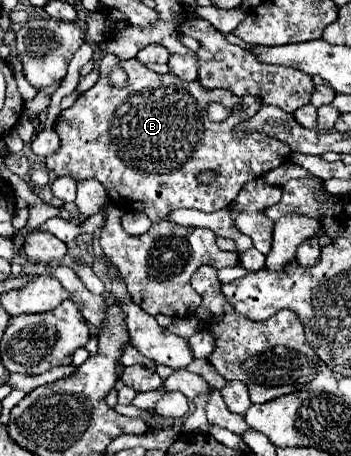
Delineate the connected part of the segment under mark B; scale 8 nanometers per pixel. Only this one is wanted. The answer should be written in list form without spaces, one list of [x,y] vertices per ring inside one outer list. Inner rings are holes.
[[[105,55],[99,63],[99,81],[89,91],[79,95],[75,105],[61,111],[55,123],[55,131],[61,137],[61,149],[49,155],[45,159],[45,165],[55,177],[71,177],[75,181],[97,179],[99,183],[103,183],[109,199],[117,207],[131,211],[137,207],[137,203],[141,203],[141,211],[145,211],[153,223],[163,221],[165,215],[169,215],[169,211],[177,207],[191,207],[191,209],[213,213],[227,207],[227,203],[237,197],[239,189],[247,181],[261,177],[263,173],[287,163],[291,155],[285,143],[273,137],[265,137],[261,133],[249,135],[245,139],[233,137],[235,125],[251,117],[255,111],[259,111],[261,105],[263,105],[261,99],[251,95],[235,97],[233,93],[225,89],[207,89],[199,81],[189,83],[179,79],[173,73],[159,75],[147,69],[145,65],[137,63],[137,59],[119,61],[115,55]],[[113,65],[121,65],[129,77],[129,85],[121,91],[113,89],[107,81],[107,73]],[[211,101],[217,101],[229,109],[233,107],[239,107],[239,109],[233,111],[225,121],[211,123],[205,111],[207,103]],[[205,169],[217,171],[219,177],[209,185],[199,185],[197,175],[199,171],[205,171]]]

